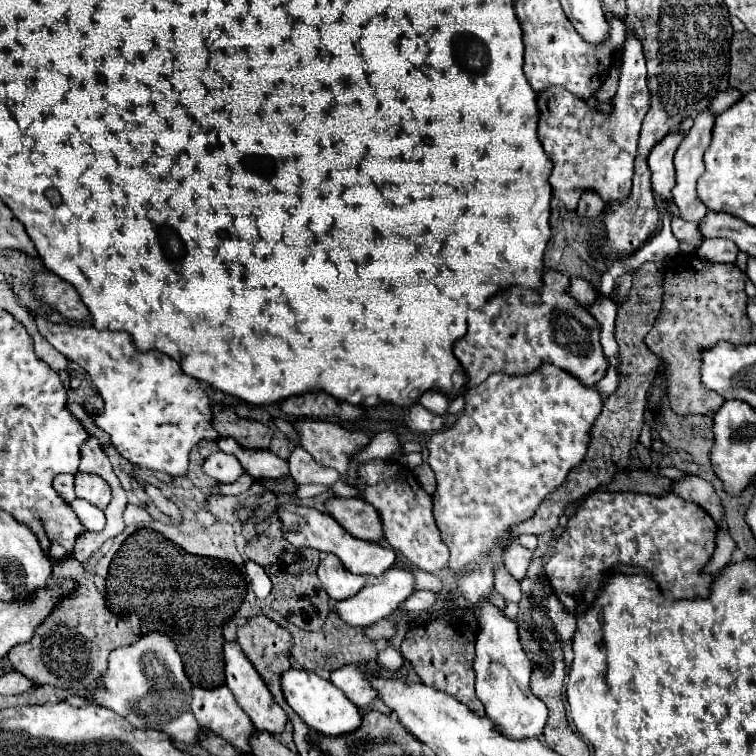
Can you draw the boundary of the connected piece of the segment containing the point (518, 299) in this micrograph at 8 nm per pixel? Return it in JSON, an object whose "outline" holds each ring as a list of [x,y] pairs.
{"outline":[[[546,272],[542,290],[512,286],[490,298],[490,306],[480,312],[480,320],[468,322],[466,336],[454,344],[454,356],[468,376],[468,388],[478,386],[494,372],[530,374],[542,362],[574,374],[586,386],[604,378],[608,362],[600,346],[600,324],[574,298],[564,294],[566,286],[568,276]]]}

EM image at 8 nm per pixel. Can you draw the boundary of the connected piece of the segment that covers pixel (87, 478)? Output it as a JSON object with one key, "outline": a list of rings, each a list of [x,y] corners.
{"outline":[[[76,472],[76,496],[104,510],[110,504],[110,486],[98,474]]]}

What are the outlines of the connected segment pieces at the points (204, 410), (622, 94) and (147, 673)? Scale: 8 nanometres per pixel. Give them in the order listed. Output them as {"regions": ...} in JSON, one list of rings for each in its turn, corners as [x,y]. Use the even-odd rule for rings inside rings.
{"regions":[[[[36,316],[38,330],[72,362],[80,364],[92,378],[94,386],[98,388],[100,396],[104,398],[104,412],[94,416],[98,428],[106,430],[112,438],[112,446],[130,460],[132,464],[156,472],[164,472],[172,478],[186,478],[188,468],[184,460],[188,460],[190,450],[202,440],[218,438],[218,432],[212,428],[212,412],[208,396],[192,376],[186,376],[176,360],[170,356],[150,350],[138,352],[126,332],[110,332],[110,330],[96,330],[94,326],[76,326],[76,324],[52,324],[42,316]]],[[[626,36],[624,42],[620,86],[610,114],[590,110],[584,100],[576,98],[562,86],[552,86],[538,94],[538,138],[544,146],[546,156],[554,164],[550,176],[552,192],[566,204],[568,210],[576,210],[578,198],[586,188],[596,190],[604,202],[622,200],[626,194],[630,194],[638,134],[648,108],[650,90],[646,86],[646,60],[640,40],[632,36]]],[[[152,630],[136,644],[118,648],[110,654],[108,670],[104,674],[104,690],[88,694],[96,704],[114,710],[124,716],[136,728],[156,728],[170,734],[174,740],[186,746],[198,746],[196,736],[200,724],[190,710],[192,684],[184,674],[180,654],[170,636],[160,630]]]]}

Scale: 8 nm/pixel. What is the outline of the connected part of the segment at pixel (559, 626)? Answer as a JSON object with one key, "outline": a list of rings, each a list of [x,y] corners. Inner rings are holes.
{"outline":[[[552,594],[552,596],[546,598],[544,610],[550,614],[550,618],[554,622],[554,628],[558,632],[558,636],[560,636],[560,642],[572,644],[572,638],[574,638],[574,632],[576,632],[576,618],[566,612],[566,608],[556,598],[556,594]]]}

